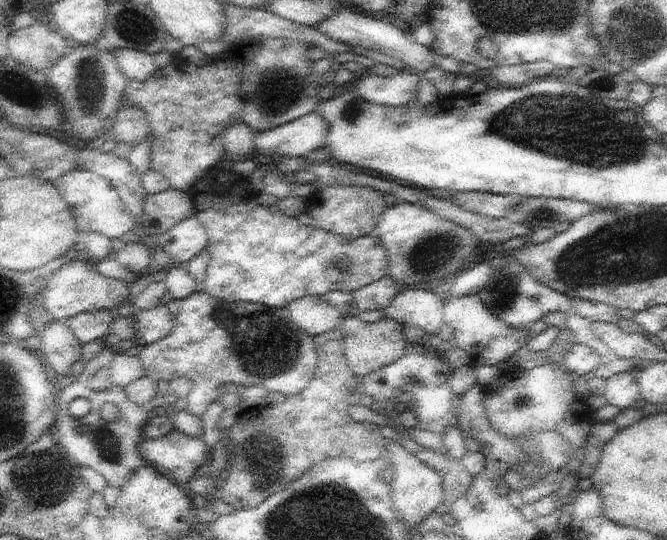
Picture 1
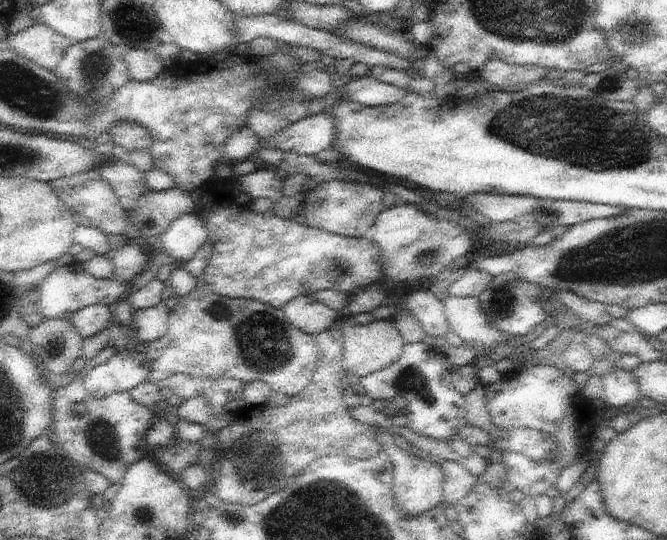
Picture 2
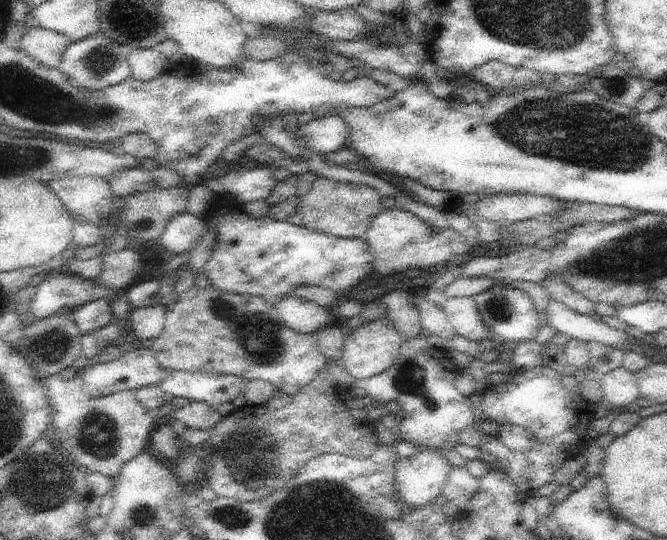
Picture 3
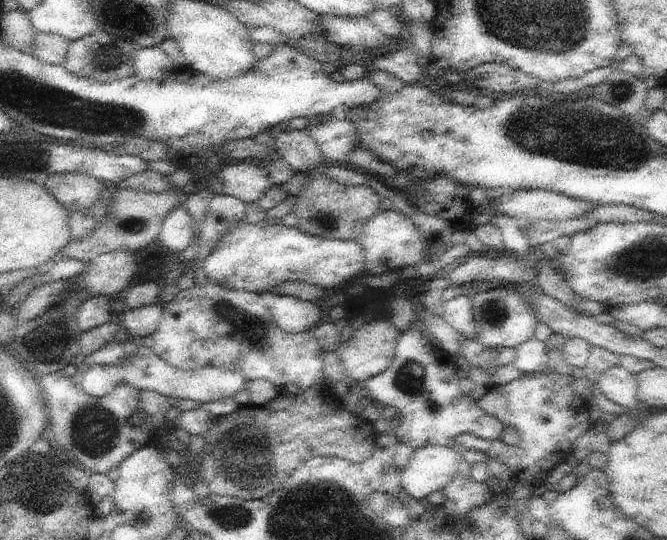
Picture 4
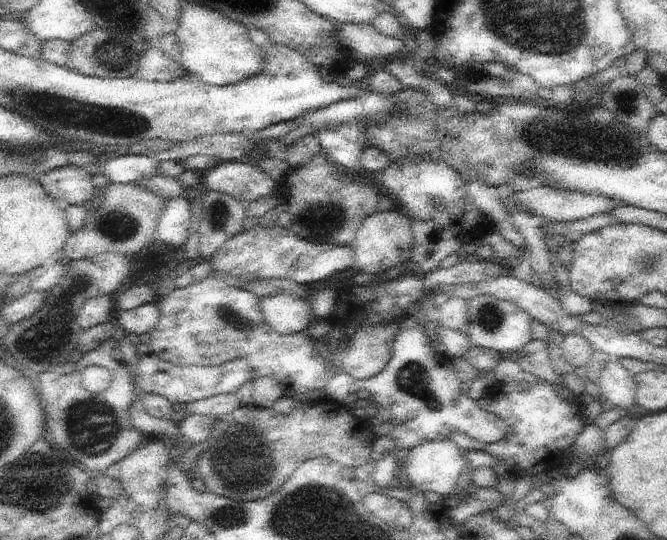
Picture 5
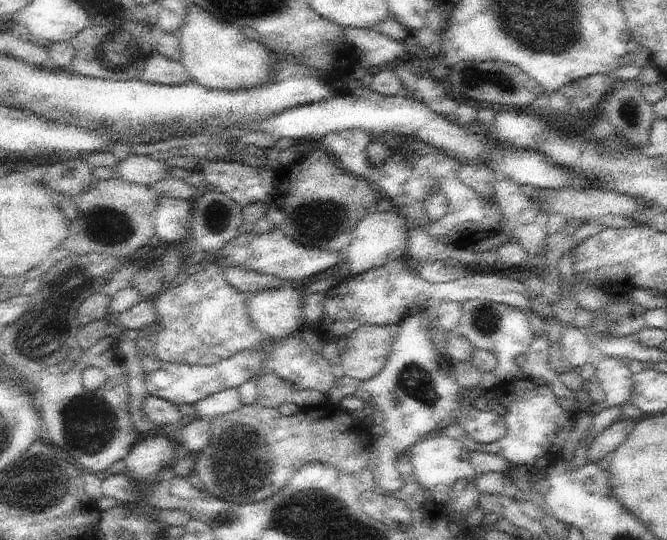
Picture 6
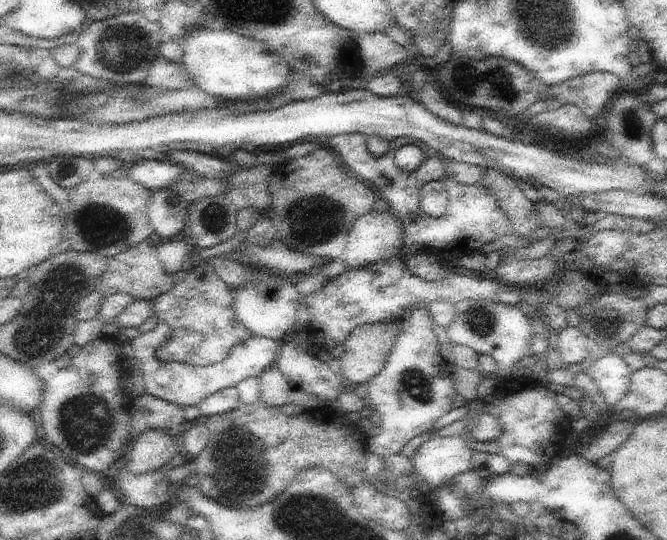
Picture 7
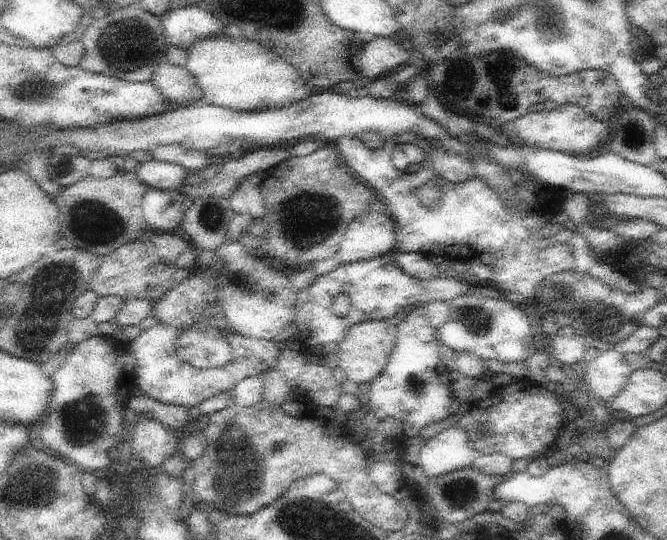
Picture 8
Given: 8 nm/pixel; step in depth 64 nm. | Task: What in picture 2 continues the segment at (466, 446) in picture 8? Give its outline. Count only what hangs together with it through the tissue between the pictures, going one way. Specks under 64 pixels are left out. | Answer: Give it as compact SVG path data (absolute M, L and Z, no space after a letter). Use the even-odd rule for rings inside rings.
M376 424L378 438L383 450L390 456L394 464L393 492L395 504L404 510L404 514L418 516L427 514L428 510L443 505L443 486L445 482L444 470L440 468L440 462L434 462L432 458L420 458L414 454L408 454L406 450L400 449L394 440L392 430L384 430Z

